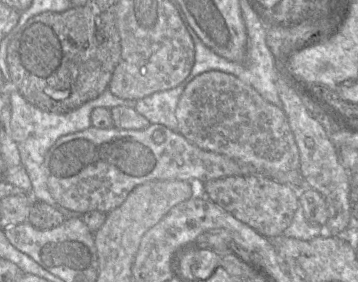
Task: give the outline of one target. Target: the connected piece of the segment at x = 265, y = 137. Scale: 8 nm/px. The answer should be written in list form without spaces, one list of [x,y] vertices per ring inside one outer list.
[[[216,70],[197,75],[182,92],[175,115],[178,132],[203,150],[249,163],[261,174],[299,170],[299,150],[283,109],[266,101],[252,86],[234,75]]]

